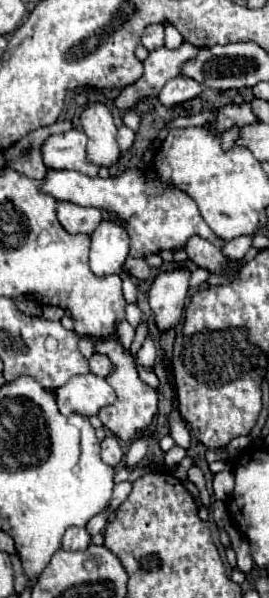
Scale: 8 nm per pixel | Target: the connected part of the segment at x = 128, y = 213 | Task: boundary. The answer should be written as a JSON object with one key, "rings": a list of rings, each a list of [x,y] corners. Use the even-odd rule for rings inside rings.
{"rings":[[[48,170],[46,184],[42,190],[56,200],[66,200],[78,206],[94,206],[104,208],[116,214],[120,220],[126,220],[126,230],[130,234],[130,256],[144,258],[146,254],[156,254],[160,250],[178,250],[186,246],[186,240],[194,234],[202,236],[204,240],[212,242],[214,246],[222,248],[226,242],[220,240],[208,224],[202,220],[196,202],[184,194],[182,190],[164,184],[158,180],[154,170],[126,170],[116,178],[88,178],[80,172],[70,170]],[[150,174],[150,178],[148,178]]]}

